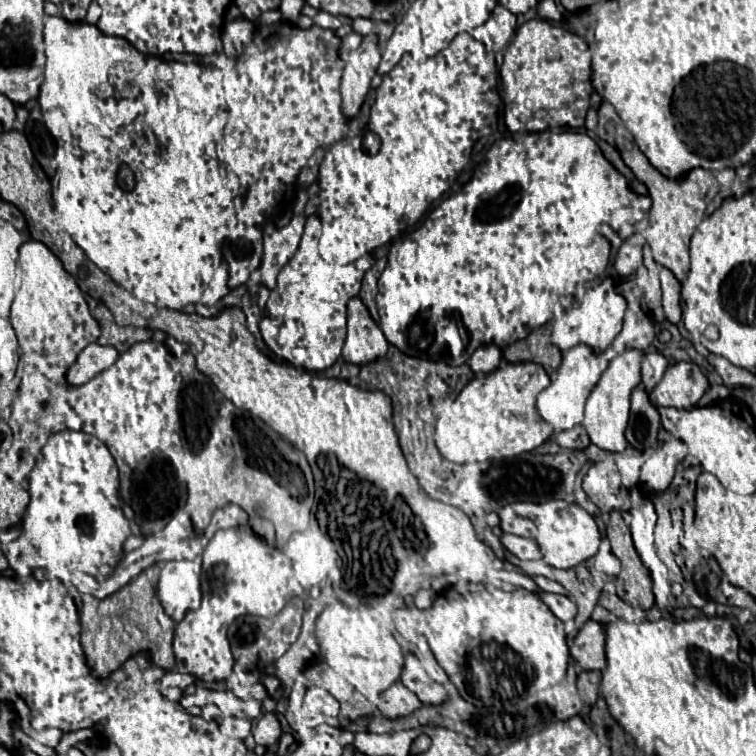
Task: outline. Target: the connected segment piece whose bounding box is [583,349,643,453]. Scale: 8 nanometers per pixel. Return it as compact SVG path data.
M631 349L631 351L621 353L617 359L613 359L587 399L583 427L585 427L591 443L603 451L619 453L627 447L625 429L627 429L627 421L629 421L629 399L631 399L631 391L641 381L641 371L639 371L641 357L643 357L641 351Z

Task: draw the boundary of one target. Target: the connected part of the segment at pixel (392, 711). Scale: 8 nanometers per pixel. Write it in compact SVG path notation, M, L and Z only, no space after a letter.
M395 681L387 691L383 691L377 699L377 709L385 717L403 717L413 713L417 707L421 707L421 701L415 693L411 693L401 681Z

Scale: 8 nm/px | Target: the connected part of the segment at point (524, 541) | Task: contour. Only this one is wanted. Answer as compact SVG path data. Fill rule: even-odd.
M505 533L505 535L501 537L501 543L503 543L503 547L507 547L507 549L509 549L515 557L519 557L519 559L541 559L539 545L537 545L533 539Z

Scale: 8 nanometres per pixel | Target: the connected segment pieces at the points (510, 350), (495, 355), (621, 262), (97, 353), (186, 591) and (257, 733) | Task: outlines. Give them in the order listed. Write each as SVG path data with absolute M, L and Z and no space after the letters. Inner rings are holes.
M545 327L531 331L531 335L527 339L511 343L503 351L503 357L509 363L517 363L517 361L541 363L549 373L555 373L561 363L561 351L551 343Z
M485 345L485 347L479 347L471 359L469 359L469 365L475 373L491 373L495 371L499 365L501 365L501 349L495 347L495 345Z
M635 233L623 241L623 245L615 257L615 269L619 275L631 275L643 263L643 257L641 257L643 245L645 245L645 239L639 233Z
M91 343L81 351L77 361L71 365L67 373L67 381L71 385L83 385L89 379L93 379L97 373L109 369L117 361L117 357L119 353L115 347L103 347L103 345Z
M201 559L193 561L165 561L157 583L157 595L165 613L179 623L187 611L201 605Z
M263 713L261 719L257 721L255 729L253 729L253 737L259 745L273 745L279 741L281 737L281 725L279 725L279 719L275 713Z

